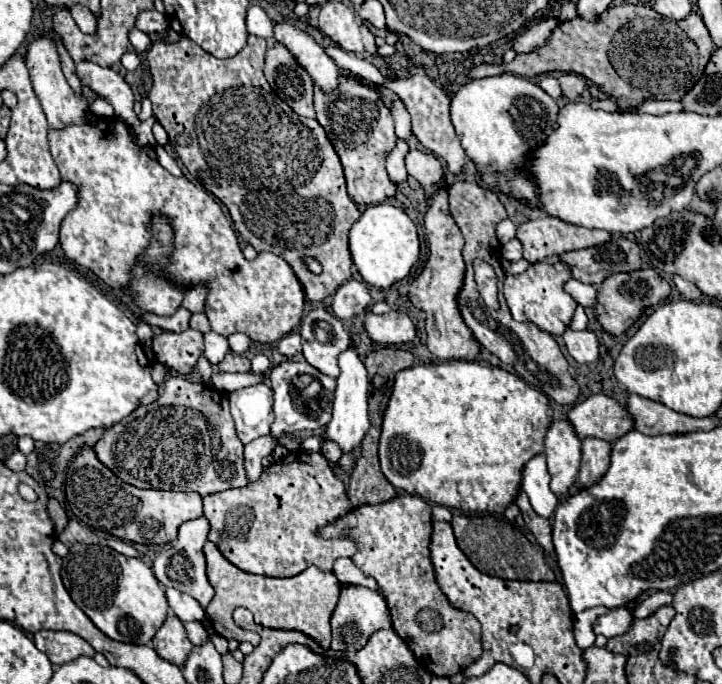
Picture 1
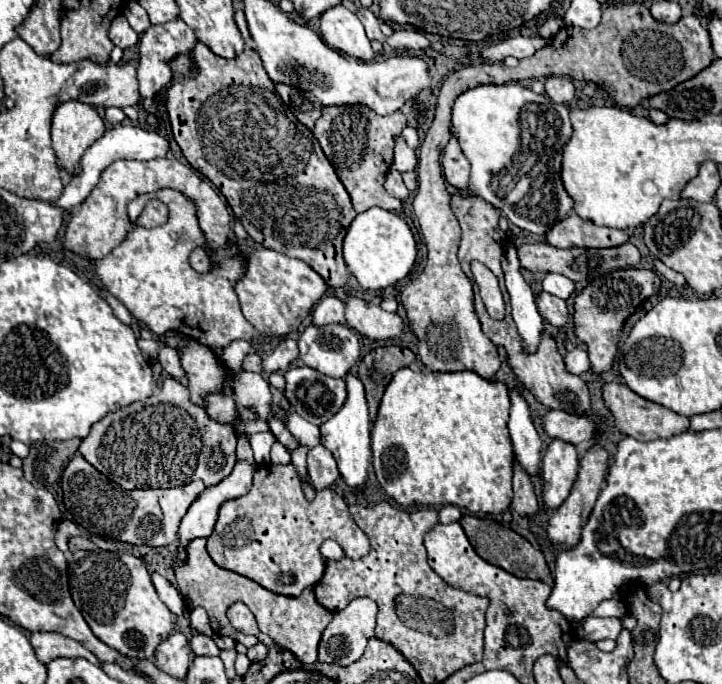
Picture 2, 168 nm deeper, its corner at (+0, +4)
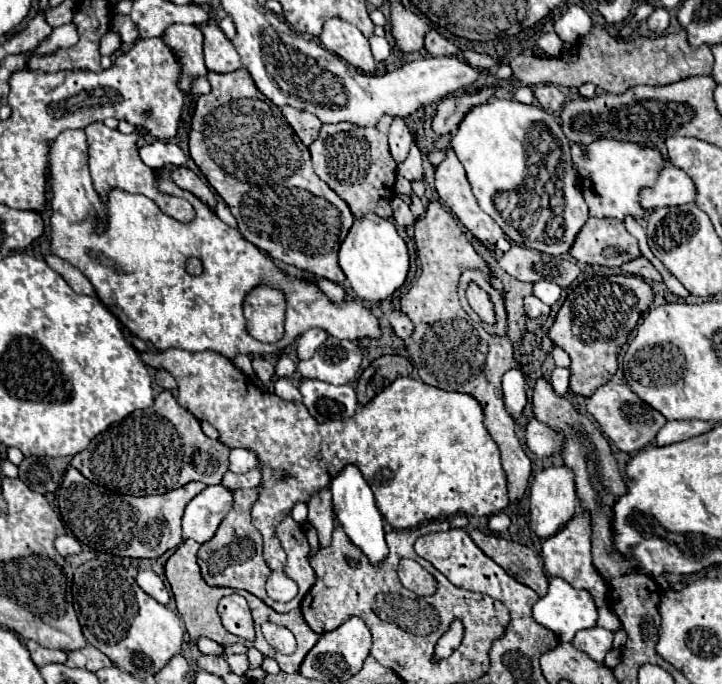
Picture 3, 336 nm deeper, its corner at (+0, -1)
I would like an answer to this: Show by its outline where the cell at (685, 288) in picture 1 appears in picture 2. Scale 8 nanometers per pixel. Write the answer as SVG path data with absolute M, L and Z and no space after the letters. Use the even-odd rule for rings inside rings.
M653 258L653 264L655 264L657 274L665 276L669 282L673 282L673 284L677 284L677 286L685 286L685 278L683 278L679 272L675 272L675 270L667 268L667 266L665 266L661 260L655 260L655 258Z

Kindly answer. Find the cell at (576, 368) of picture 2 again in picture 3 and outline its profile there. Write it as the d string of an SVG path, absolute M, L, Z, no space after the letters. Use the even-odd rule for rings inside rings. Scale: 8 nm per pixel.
M555 367L551 373L551 385L555 387L555 391L559 395L565 395L569 391L569 377L571 377L571 369L569 367Z

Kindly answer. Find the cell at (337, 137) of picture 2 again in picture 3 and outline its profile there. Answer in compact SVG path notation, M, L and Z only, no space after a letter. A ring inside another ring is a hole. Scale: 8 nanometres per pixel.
M383 117L375 127L359 127L355 123L323 125L319 137L309 145L315 173L349 205L355 217L365 213L377 213L383 219L391 219L393 183L397 177L397 163L393 161L387 145L387 131L391 117Z

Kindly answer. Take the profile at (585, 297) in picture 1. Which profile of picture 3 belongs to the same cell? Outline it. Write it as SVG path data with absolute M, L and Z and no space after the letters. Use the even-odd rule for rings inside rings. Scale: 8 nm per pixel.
M543 281L543 283L535 283L533 285L533 293L535 297L539 297L543 303L547 305L555 305L561 297L561 287L557 283L549 283L549 281Z

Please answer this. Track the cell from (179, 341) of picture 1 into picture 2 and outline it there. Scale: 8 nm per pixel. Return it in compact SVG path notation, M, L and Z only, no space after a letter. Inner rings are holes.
M161 346L159 350L159 364L161 368L175 380L183 382L185 380L185 372L181 368L181 362L179 362L179 354L175 348L169 348L169 346Z

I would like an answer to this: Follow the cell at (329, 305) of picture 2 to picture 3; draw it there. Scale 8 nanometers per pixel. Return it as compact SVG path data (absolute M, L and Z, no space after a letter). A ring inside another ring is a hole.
M313 327L313 329L305 331L303 335L299 335L299 339L297 339L299 359L309 359L325 339L327 339L327 333L319 327Z

